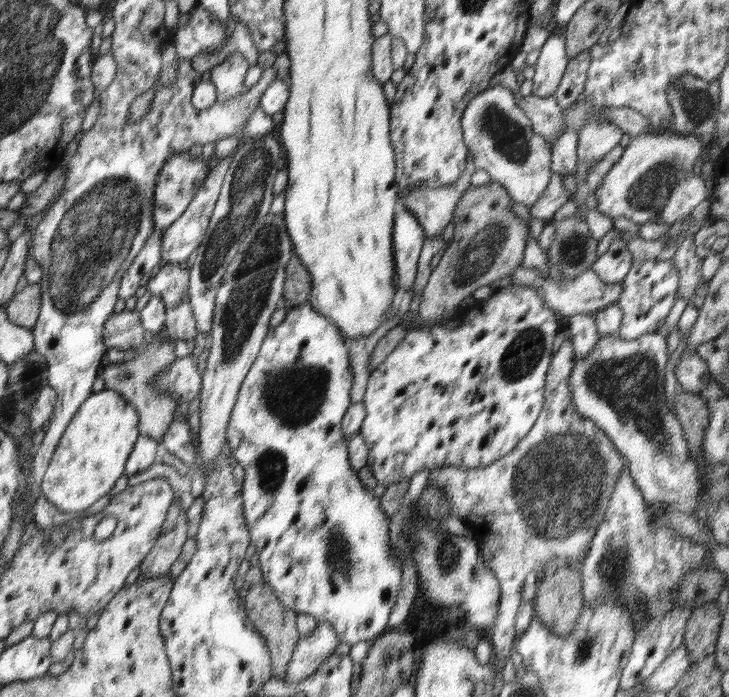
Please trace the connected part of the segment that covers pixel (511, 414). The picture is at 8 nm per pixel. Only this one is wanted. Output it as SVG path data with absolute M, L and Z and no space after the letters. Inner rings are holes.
M508 285L495 291L483 303L477 304L468 315L453 318L434 325L432 328L414 328L408 331L403 340L394 348L393 352L382 361L380 366L371 372L367 382L363 401L366 411L360 435L368 446L366 467L370 468L372 476L378 483L386 486L410 479L416 472L428 468L442 468L443 466L464 466L466 468L485 467L506 456L514 447L528 435L538 419L542 405L544 405L544 386L546 374L552 359L552 342L561 330L561 318L554 310L544 304L541 294L532 287L522 285Z

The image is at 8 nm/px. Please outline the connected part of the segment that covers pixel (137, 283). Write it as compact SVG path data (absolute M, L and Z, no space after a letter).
M165 228L158 231L154 230L147 243L144 244L142 250L128 267L128 270L122 275L117 292L120 300L127 300L134 294L139 294L146 281L159 268L161 236L164 231Z

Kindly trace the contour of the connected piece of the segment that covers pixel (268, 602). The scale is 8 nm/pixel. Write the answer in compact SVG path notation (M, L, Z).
M264 582L252 585L243 600L250 622L252 622L257 632L262 636L262 639L266 641L271 656L272 678L285 678L290 659L298 640L301 638L297 629L297 612L285 607L277 599L273 588Z

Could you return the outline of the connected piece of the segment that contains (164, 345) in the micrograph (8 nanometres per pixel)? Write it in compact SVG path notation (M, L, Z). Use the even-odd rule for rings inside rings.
M161 339L146 343L139 355L135 353L133 359L125 359L124 364L111 363L106 366L104 373L104 387L118 392L128 403L130 403L139 414L138 431L141 436L148 436L159 444L162 444L162 437L168 431L168 426L174 421L174 411L179 404L174 396L170 394L156 394L154 392L154 381L158 375L176 361L174 345L170 341Z

